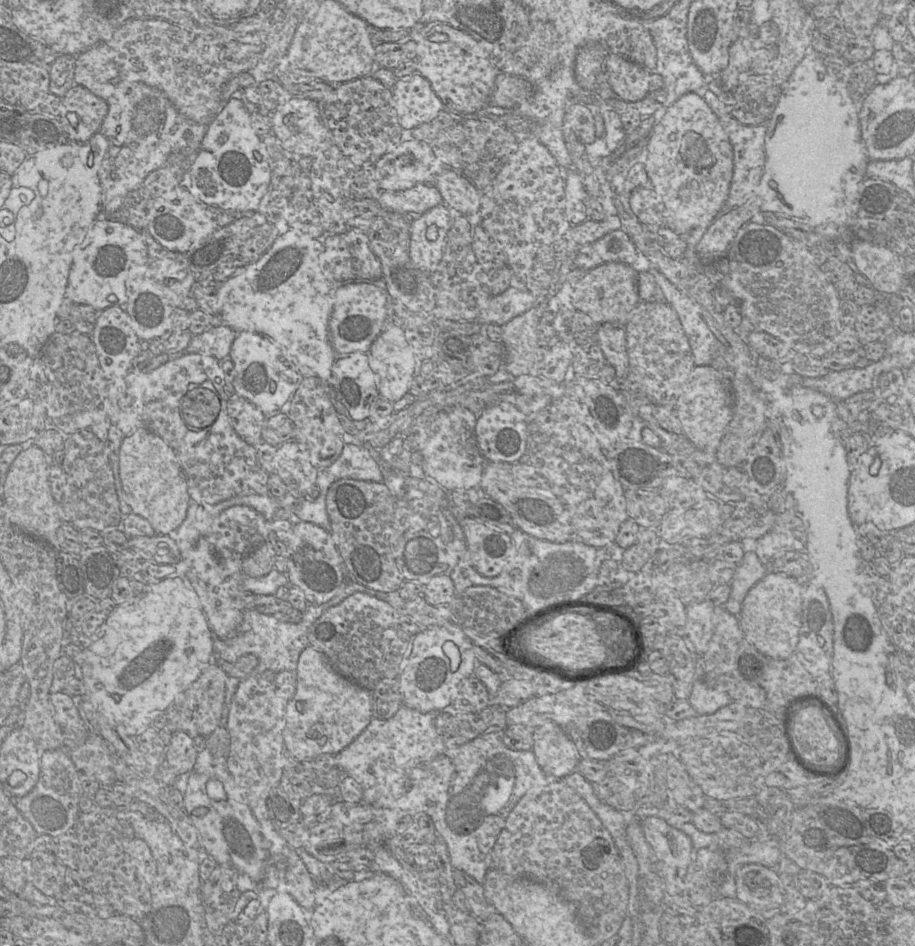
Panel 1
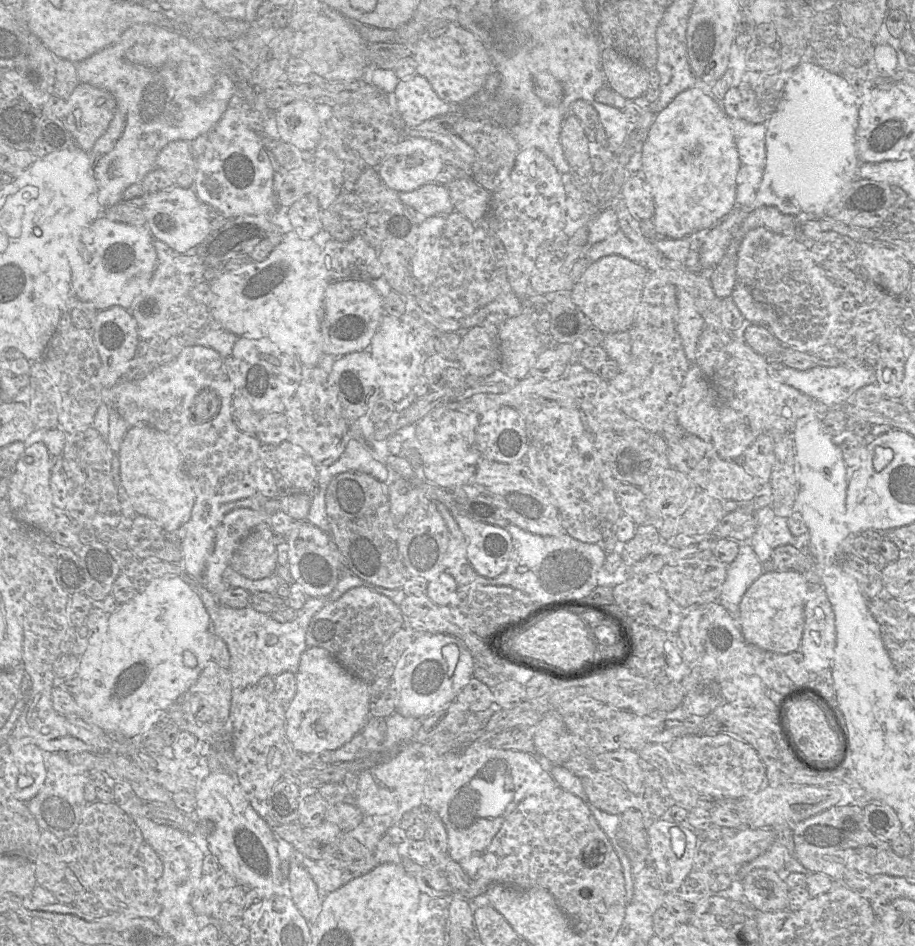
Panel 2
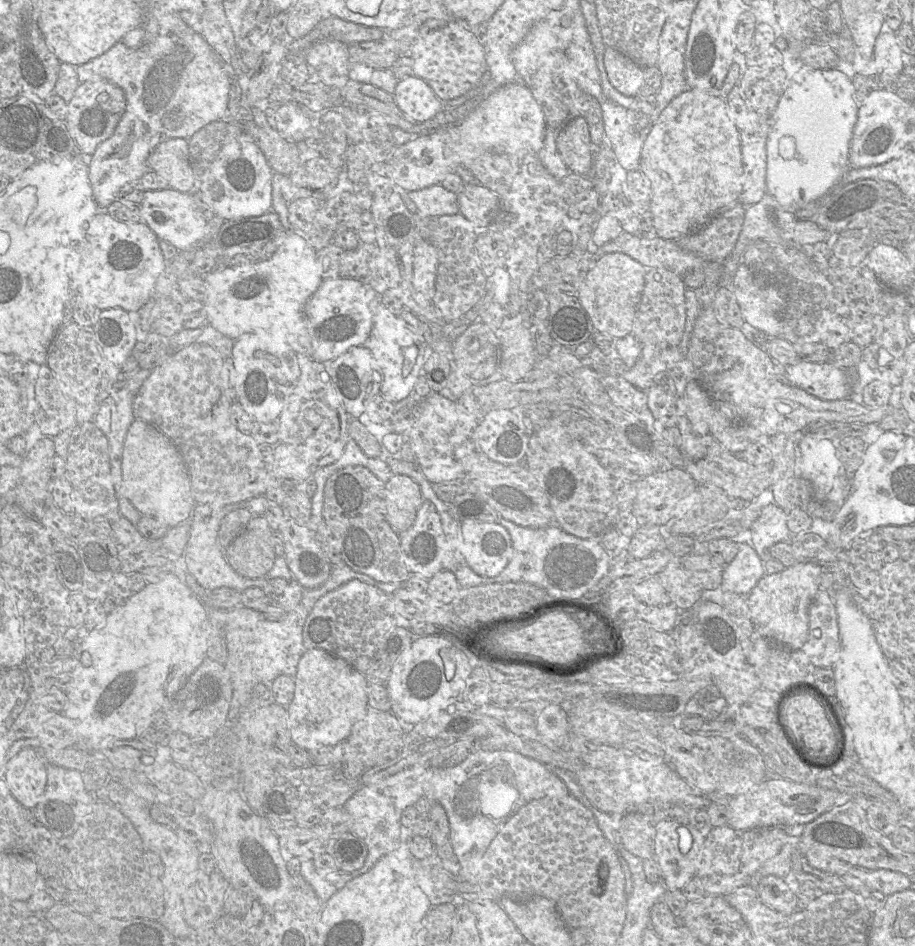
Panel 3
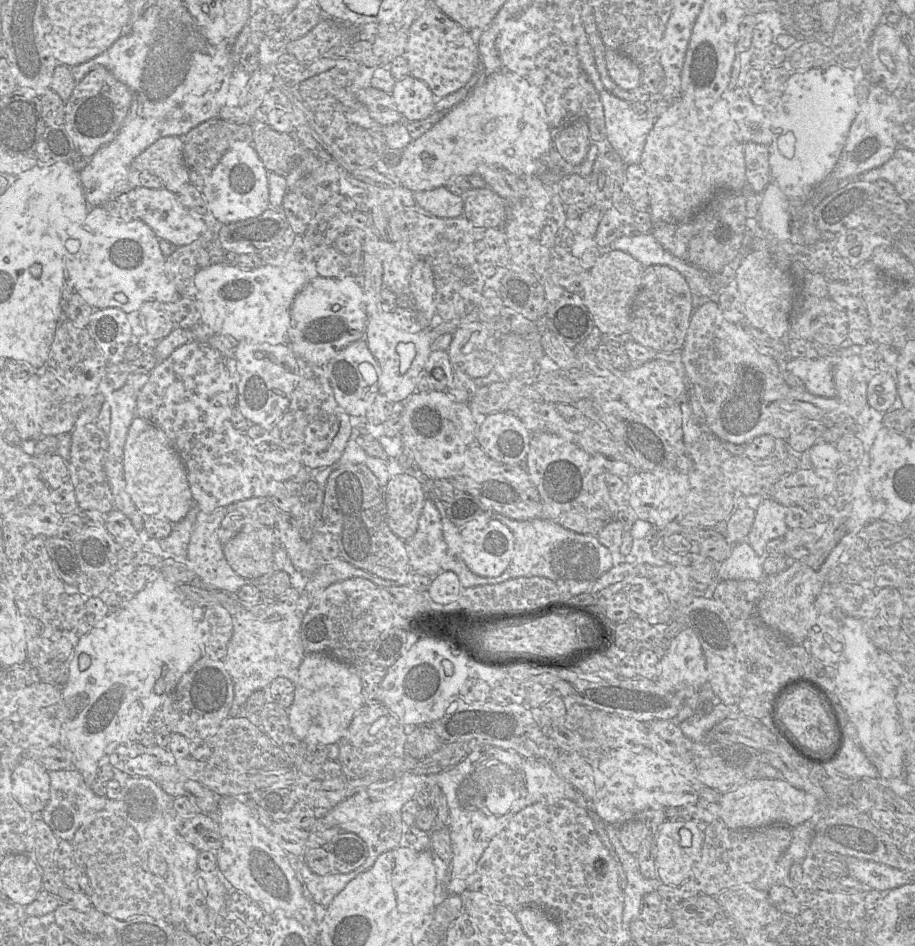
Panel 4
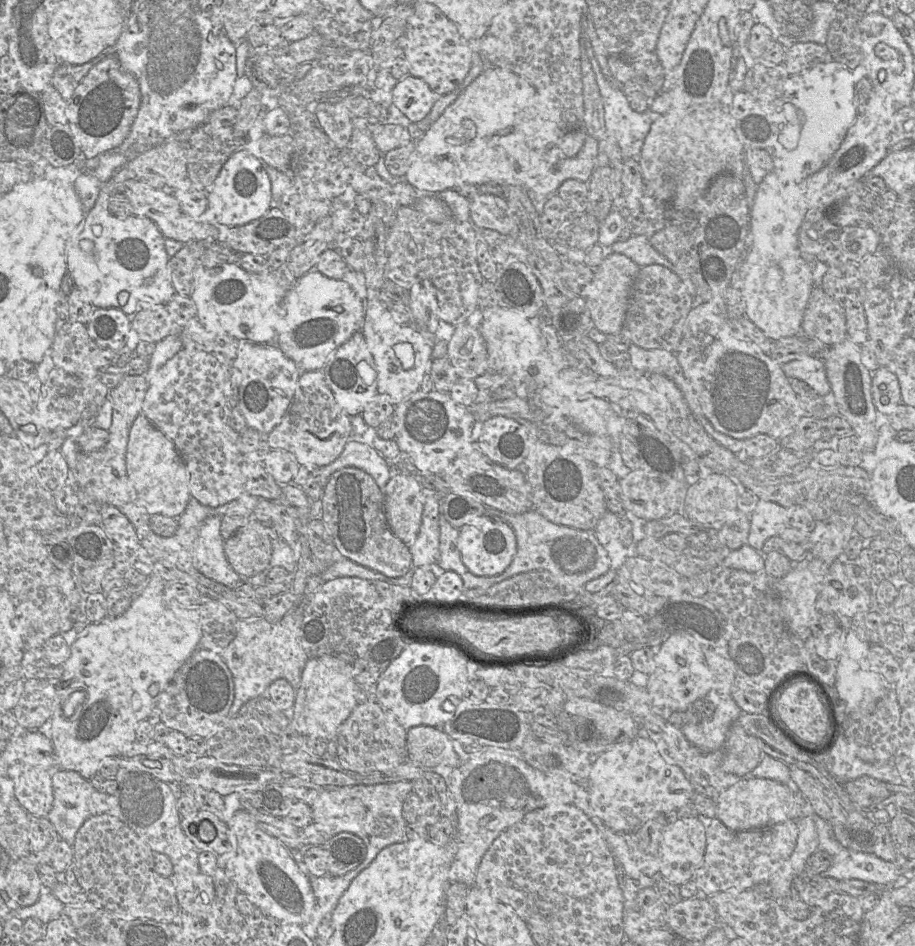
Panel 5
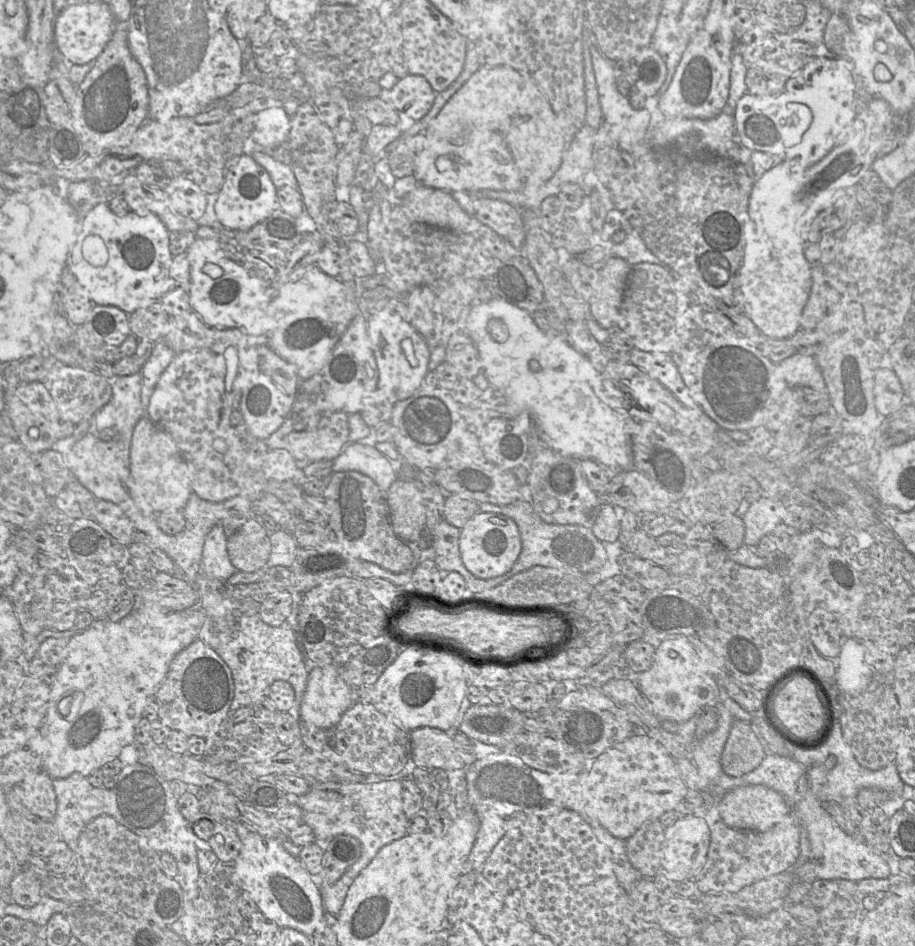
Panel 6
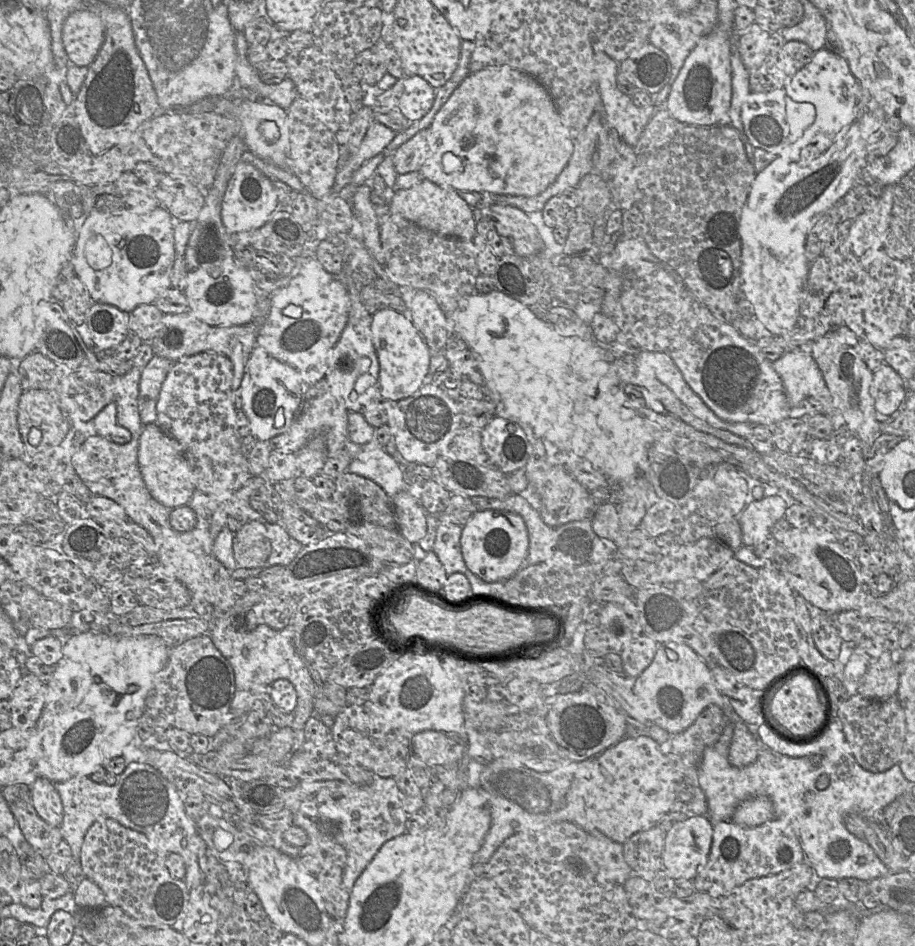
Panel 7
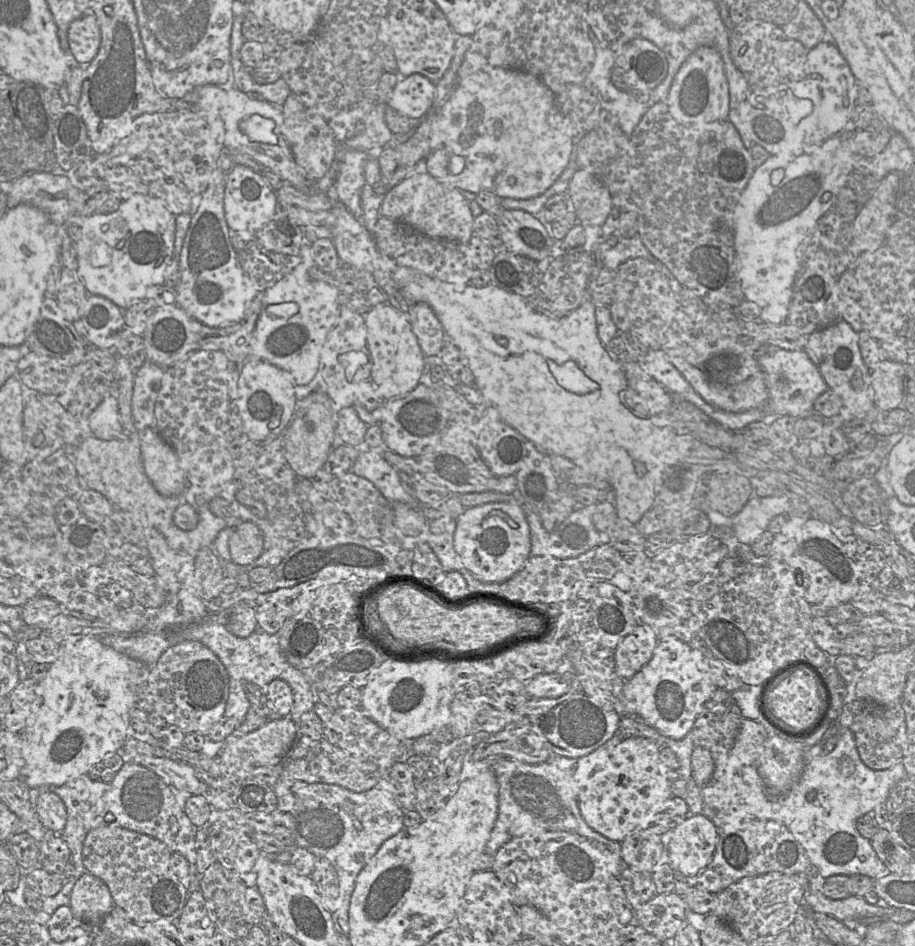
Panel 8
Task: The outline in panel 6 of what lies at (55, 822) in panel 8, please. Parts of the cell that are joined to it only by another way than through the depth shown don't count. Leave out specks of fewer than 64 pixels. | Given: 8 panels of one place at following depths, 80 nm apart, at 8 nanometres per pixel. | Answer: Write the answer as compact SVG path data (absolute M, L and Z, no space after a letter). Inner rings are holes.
M44 771L28 773L13 788L22 804L35 816L52 821L57 810L57 798L53 788L53 779Z

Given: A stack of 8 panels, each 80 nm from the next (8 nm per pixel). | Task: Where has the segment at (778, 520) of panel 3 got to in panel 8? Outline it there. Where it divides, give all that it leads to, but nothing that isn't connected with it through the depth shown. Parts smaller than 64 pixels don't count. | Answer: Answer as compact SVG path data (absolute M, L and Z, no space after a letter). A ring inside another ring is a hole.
M753 495L743 509L731 519L735 541L751 546L767 529L777 515L787 513L790 499L787 495L760 497Z

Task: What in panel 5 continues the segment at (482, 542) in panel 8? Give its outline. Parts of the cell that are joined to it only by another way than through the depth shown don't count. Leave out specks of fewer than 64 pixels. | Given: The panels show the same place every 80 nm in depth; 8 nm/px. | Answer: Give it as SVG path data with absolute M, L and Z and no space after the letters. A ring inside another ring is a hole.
M481 515L459 529L458 549L463 564L476 576L496 576L512 562L516 550L516 535L509 523L496 515Z

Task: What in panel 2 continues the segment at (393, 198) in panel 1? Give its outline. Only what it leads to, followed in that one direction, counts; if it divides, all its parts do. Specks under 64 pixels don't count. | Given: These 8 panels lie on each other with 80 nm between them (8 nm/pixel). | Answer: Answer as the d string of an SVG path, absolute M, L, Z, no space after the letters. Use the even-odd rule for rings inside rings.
M429 183L411 192L399 193L406 207L414 208L422 218L436 215L449 215L454 205L447 186Z

